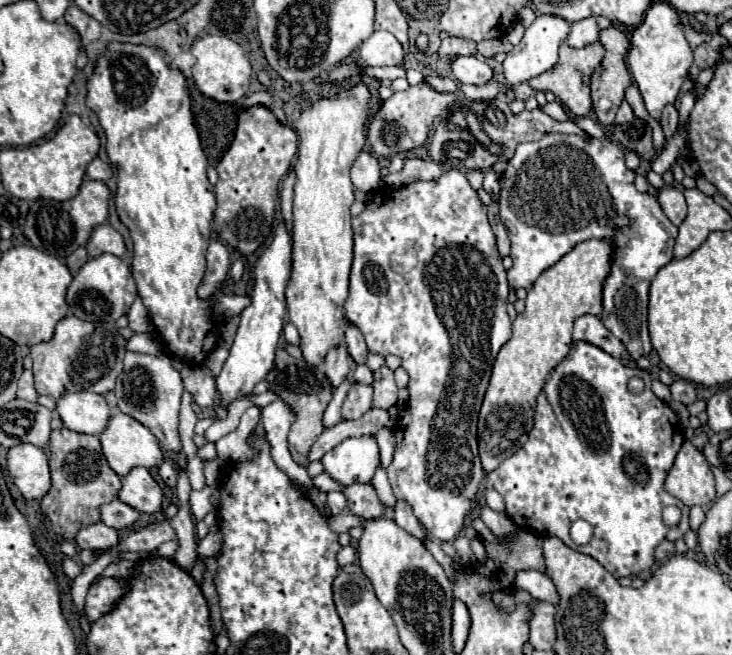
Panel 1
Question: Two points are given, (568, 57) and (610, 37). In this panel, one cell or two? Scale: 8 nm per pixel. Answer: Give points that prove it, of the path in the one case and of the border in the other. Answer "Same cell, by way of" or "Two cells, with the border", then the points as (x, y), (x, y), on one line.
Two cells, with the border (592, 112), (588, 77), (591, 77), (593, 70), (600, 66), (600, 61), (603, 60), (604, 56), (603, 45), (598, 41)

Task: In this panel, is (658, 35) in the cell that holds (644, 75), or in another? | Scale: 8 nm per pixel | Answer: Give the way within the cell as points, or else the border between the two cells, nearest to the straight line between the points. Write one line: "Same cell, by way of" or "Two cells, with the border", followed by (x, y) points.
Same cell, by way of (656, 57)

